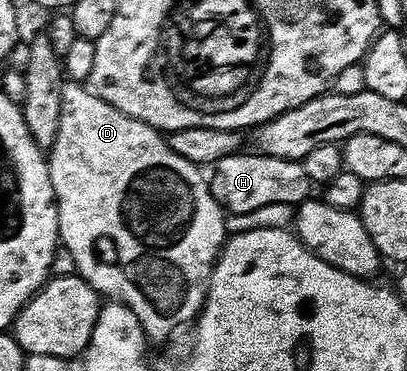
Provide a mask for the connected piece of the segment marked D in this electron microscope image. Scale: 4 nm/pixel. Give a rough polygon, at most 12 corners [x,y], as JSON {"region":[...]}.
{"region":[[81,83],[48,150],[59,241],[161,341],[227,213],[202,166]]}

